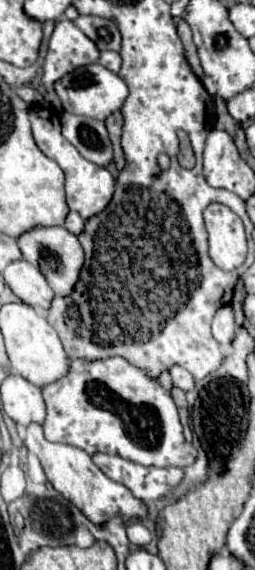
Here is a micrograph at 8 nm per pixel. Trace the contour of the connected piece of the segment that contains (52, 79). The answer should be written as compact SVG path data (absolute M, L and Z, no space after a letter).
M62 18L56 22L54 32L48 40L48 52L44 58L44 70L42 70L42 86L46 88L44 102L54 110L62 112L62 102L56 98L54 84L68 72L88 66L100 58L100 52L96 44L82 34L74 22Z

